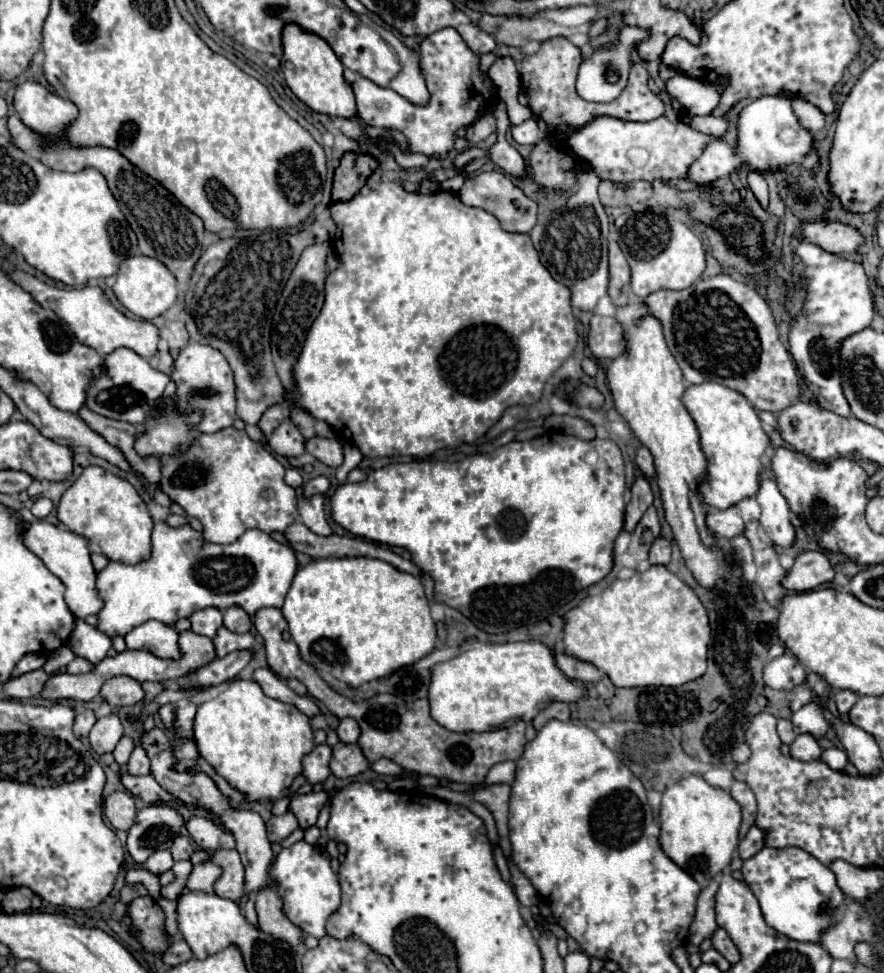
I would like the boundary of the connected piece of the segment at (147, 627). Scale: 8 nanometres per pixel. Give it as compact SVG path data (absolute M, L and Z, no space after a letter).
M148 620L124 636L130 650L146 650L164 660L180 660L184 656L178 646L178 638L180 634L172 626L158 620Z

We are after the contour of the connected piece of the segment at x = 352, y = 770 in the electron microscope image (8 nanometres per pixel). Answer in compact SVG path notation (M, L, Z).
M338 742L332 748L330 768L332 768L332 774L336 774L338 778L352 778L352 776L368 770L370 762L358 744Z

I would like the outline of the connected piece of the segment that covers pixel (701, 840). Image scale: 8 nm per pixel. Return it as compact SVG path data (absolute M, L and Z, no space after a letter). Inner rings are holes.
M686 776L664 790L660 808L660 846L662 850L698 884L710 882L718 872L730 866L732 854L738 848L738 828L740 828L740 808L738 802L720 788L710 786L702 776Z

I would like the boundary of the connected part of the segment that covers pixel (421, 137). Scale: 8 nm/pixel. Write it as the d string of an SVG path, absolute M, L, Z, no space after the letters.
M452 26L426 36L420 44L418 58L420 58L420 72L430 92L430 100L424 106L416 106L408 102L392 88L382 88L364 76L360 76L352 84L352 90L356 96L358 116L366 124L400 130L408 140L410 154L420 152L432 158L452 152L456 130L468 128L486 110L494 108L494 104L498 102L498 94L488 74L482 72L480 68L480 56L466 46L458 30Z

